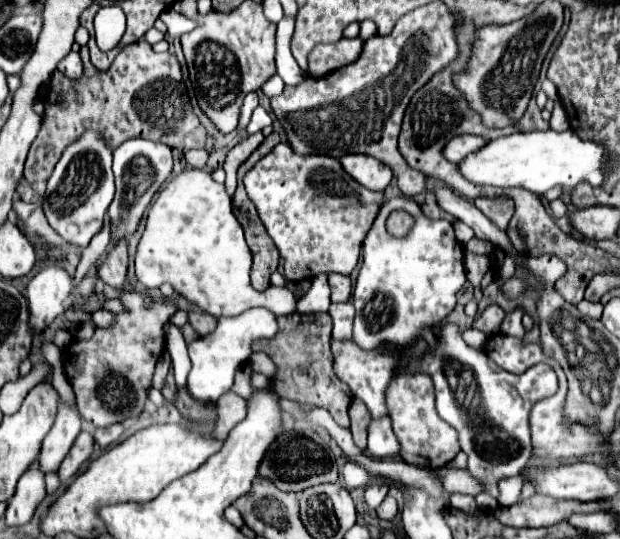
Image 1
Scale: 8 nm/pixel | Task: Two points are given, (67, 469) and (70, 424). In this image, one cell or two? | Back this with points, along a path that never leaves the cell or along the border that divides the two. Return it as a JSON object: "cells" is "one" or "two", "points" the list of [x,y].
{"cells":"two","points":[[59,470],[64,457],[71,451],[72,445],[76,442],[76,437],[78,437],[80,431],[84,430],[84,427]]}

